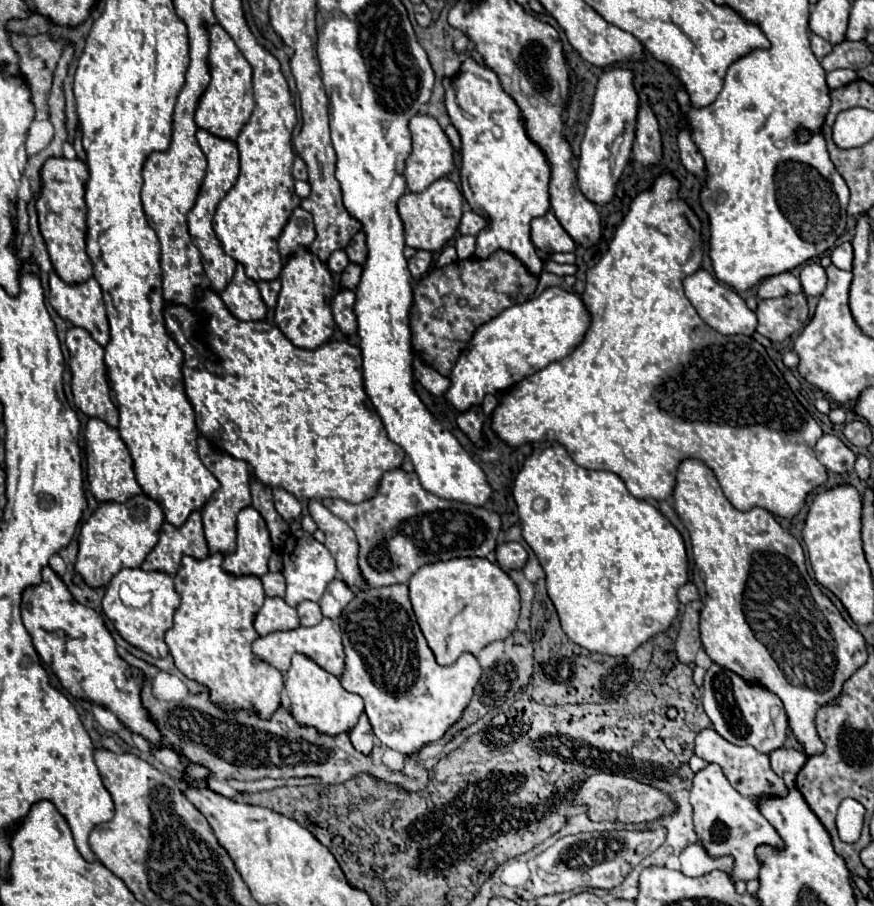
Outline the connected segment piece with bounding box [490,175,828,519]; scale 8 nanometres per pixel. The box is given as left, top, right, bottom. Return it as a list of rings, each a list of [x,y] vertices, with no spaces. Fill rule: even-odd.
[[[662,175],[656,179],[650,191],[640,193],[632,205],[628,215],[624,217],[622,225],[616,229],[614,239],[608,245],[608,251],[604,257],[586,271],[586,289],[584,289],[584,303],[588,311],[592,313],[592,325],[584,337],[584,341],[562,361],[550,363],[546,369],[540,369],[538,373],[524,377],[520,383],[516,383],[512,389],[508,389],[500,401],[500,405],[492,413],[492,431],[508,445],[520,447],[524,443],[534,443],[534,441],[558,441],[560,445],[566,447],[570,457],[584,469],[608,469],[616,475],[620,475],[628,487],[628,491],[636,499],[656,499],[664,501],[674,493],[676,485],[676,473],[678,465],[684,459],[698,459],[704,465],[708,465],[726,499],[738,509],[738,511],[750,511],[754,507],[762,507],[778,517],[792,519],[798,515],[798,511],[804,507],[806,497],[810,491],[816,487],[824,485],[828,479],[826,467],[816,459],[814,455],[814,445],[822,437],[820,425],[812,419],[812,415],[802,407],[802,403],[796,399],[788,383],[784,381],[782,373],[774,365],[774,361],[768,357],[766,349],[758,345],[756,339],[748,337],[748,345],[732,345],[730,337],[724,337],[722,333],[714,331],[708,327],[696,313],[696,309],[688,303],[684,289],[682,289],[682,279],[688,277],[690,273],[696,273],[702,263],[702,249],[700,249],[700,221],[694,215],[694,211],[676,197],[678,193],[678,181],[672,175]]]

